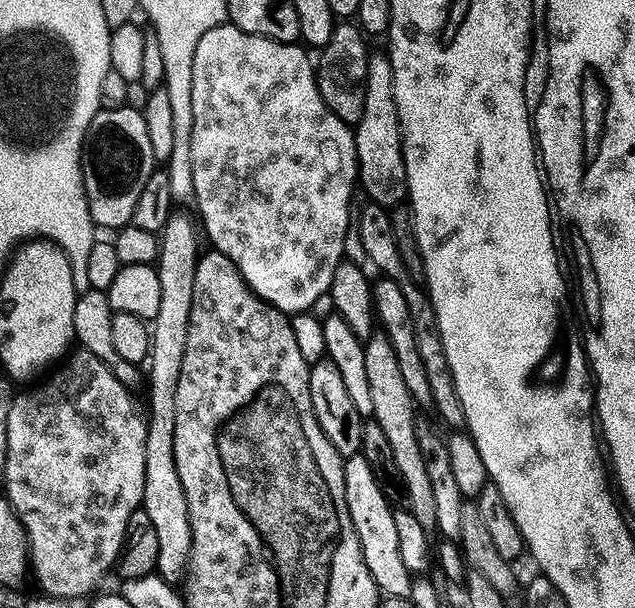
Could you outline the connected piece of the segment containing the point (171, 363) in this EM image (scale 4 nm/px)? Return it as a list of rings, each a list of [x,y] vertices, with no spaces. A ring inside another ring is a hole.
[[[172,213],[159,235],[157,270],[161,281],[161,309],[157,309],[157,317],[149,323],[151,353],[145,367],[147,403],[151,406],[151,411],[147,415],[145,485],[141,510],[149,513],[149,521],[153,521],[153,529],[157,529],[157,571],[168,581],[182,580],[191,562],[189,509],[185,505],[185,489],[181,489],[181,477],[177,477],[173,433],[177,429],[177,377],[181,377],[181,361],[185,361],[185,341],[189,338],[189,309],[193,305],[193,277],[197,273],[197,261],[201,254],[201,231],[196,220],[192,219],[187,215]]]

